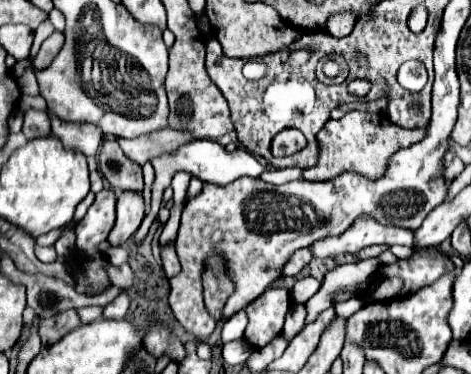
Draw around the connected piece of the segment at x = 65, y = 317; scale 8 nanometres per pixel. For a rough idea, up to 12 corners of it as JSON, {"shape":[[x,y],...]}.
{"shape":[[77,310],[39,322],[43,346],[55,344],[81,324]]}

